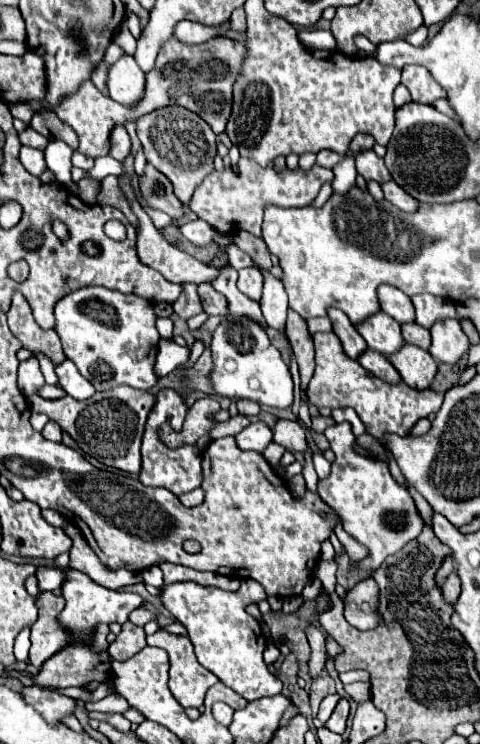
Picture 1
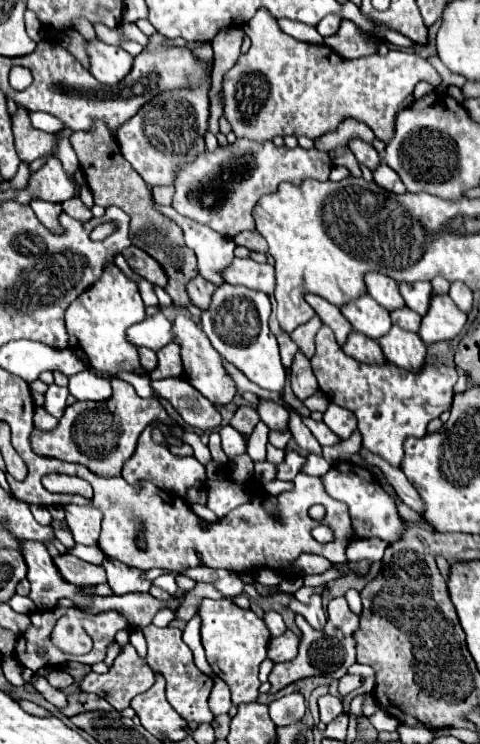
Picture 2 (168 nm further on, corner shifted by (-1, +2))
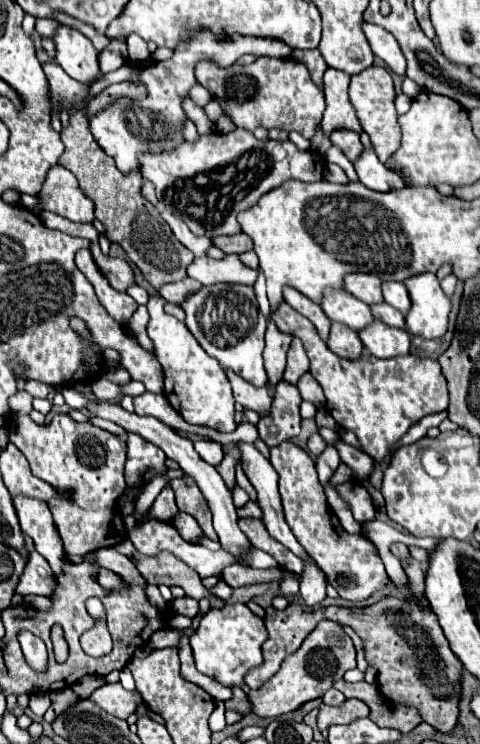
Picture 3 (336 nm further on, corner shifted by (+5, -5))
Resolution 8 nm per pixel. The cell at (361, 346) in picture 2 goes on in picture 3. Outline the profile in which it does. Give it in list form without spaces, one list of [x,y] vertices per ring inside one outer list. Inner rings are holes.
[[[332,322],[330,326],[330,336],[328,336],[328,348],[342,356],[342,358],[358,358],[364,350],[358,334],[354,330],[350,330],[346,324],[340,324],[340,322]]]

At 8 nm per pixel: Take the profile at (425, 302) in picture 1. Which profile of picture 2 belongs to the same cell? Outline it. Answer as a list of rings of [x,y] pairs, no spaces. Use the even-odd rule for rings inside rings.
[[[428,281],[420,283],[400,283],[400,295],[404,297],[404,303],[416,311],[418,315],[426,315],[430,309],[432,299],[432,285]]]

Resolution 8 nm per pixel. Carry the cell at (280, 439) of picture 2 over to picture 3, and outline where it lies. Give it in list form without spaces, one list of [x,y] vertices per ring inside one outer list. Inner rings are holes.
[[[278,382],[270,412],[262,414],[256,428],[260,438],[272,448],[300,434],[300,392],[288,382]]]

